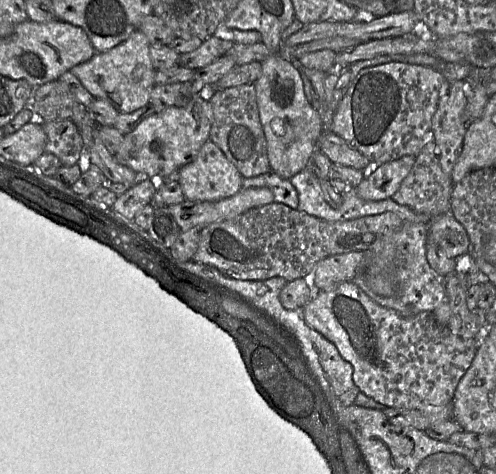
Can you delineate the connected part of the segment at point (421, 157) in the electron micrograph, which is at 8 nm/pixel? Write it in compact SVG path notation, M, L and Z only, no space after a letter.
M430 139L416 157L409 174L403 179L398 190L391 198L398 204L405 205L418 213L425 214L433 220L437 216L451 212L453 184L451 176L444 173L440 166L435 141Z

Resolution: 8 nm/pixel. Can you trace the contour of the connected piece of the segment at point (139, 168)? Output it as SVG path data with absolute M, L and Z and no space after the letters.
M194 95L184 107L168 107L144 119L133 131L124 135L114 157L140 177L161 180L196 158L203 144L209 140L212 122L210 102Z

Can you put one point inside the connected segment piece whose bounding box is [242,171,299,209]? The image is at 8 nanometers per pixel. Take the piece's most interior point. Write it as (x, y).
(284, 192)

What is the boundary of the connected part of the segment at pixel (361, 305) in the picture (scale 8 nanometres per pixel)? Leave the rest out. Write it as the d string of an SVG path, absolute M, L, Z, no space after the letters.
M342 282L331 290L321 291L301 311L307 324L331 341L342 358L352 365L353 381L359 390L389 407L416 409L450 403L480 342L454 335L447 326L436 321L431 311L403 317L395 310L377 304L353 282Z

